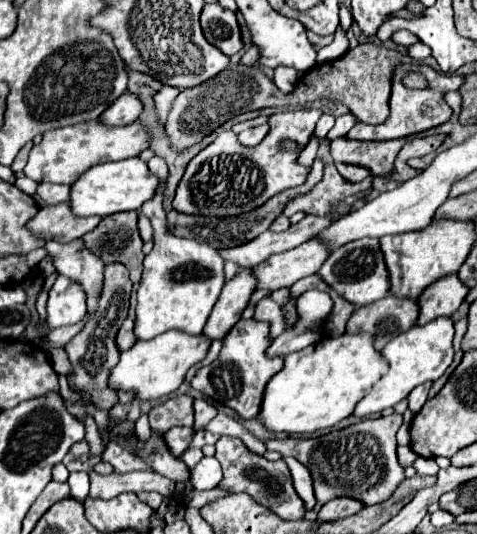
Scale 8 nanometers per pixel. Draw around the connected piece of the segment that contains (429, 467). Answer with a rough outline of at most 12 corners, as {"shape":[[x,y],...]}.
{"shape":[[418,457],[414,469],[420,475],[436,475],[434,459]]}

